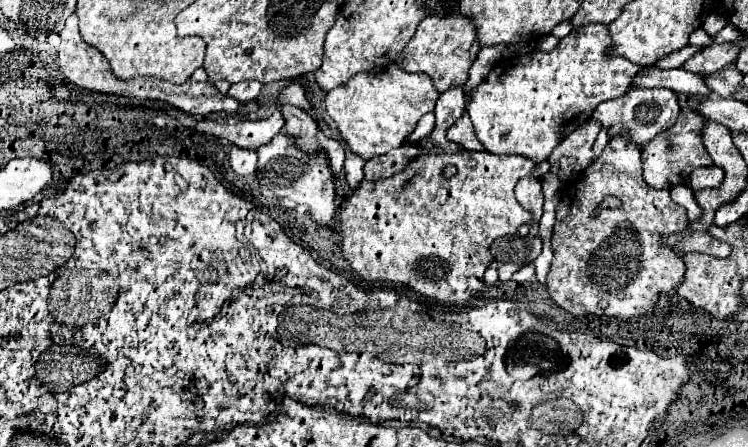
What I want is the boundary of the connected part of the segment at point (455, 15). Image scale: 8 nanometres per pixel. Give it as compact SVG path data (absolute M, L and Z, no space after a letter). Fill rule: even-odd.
M453 11L445 17L425 17L413 39L407 43L407 47L397 57L397 65L401 65L409 73L425 73L433 79L437 85L437 91L443 93L451 87L461 87L469 79L469 67L473 65L481 45L477 41L475 25L469 17L465 17L459 11Z

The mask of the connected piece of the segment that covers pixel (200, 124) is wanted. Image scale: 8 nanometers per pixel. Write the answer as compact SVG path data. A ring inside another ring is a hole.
M275 111L267 119L241 121L237 125L219 125L216 121L203 119L198 121L193 129L213 135L217 139L227 139L231 145L237 145L241 149L259 149L261 145L267 145L283 129L283 125L285 121L281 111Z

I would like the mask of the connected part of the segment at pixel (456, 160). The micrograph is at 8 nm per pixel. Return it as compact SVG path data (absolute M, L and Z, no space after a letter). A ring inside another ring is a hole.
M431 149L429 153L423 153L419 155L405 171L389 177L389 179L383 179L383 181L366 181L359 185L359 189L353 193L353 197L347 201L345 209L339 213L339 233L341 233L341 247L343 247L343 257L351 263L351 267L365 279L365 281L391 281L391 283L403 283L403 285L409 285L413 291L425 295L425 297L431 297L431 299L437 299L437 301L449 301L449 303L461 303L461 301L467 301L473 295L477 295L483 290L483 273L485 269L489 267L489 263L493 261L493 255L489 251L491 243L503 235L509 235L509 233L515 233L519 225L523 223L529 223L531 221L531 213L525 211L517 199L515 199L515 193L513 193L513 187L517 185L517 181L525 175L531 175L533 169L535 169L537 163L533 163L531 159L527 157L521 157L521 155L495 155L495 153L487 153L487 151L461 151L461 153L441 153L441 151L435 151ZM447 165L455 165L457 167L457 173L447 179L443 177L443 169Z

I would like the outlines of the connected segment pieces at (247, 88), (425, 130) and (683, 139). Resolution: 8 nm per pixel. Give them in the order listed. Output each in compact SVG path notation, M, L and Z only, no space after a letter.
M241 81L237 85L231 85L231 89L227 91L227 95L233 97L233 99L237 99L239 103L247 103L251 99L257 99L257 95L261 93L261 87L263 85L257 83L257 81Z
M433 113L423 115L423 117L419 119L417 127L415 127L415 129L411 131L411 135L407 137L407 143L419 143L421 137L429 137L431 131L433 131L433 127L435 127L435 117L433 117Z
M683 109L679 121L669 127L665 133L657 135L649 141L649 145L643 147L643 179L653 189L671 189L675 185L683 185L689 181L689 175L697 167L713 165L713 159L709 157L703 141L701 141L701 125L705 123L701 115L693 113L691 109Z

